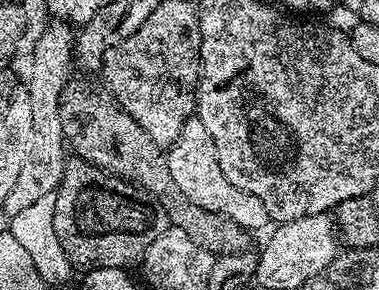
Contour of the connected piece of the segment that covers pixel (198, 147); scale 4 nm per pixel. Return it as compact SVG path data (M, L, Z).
M194 116L186 122L178 140L173 146L167 147L166 153L170 164L170 176L174 176L174 184L178 184L186 200L198 204L198 208L206 208L206 212L218 212L234 220L234 224L249 232L269 225L266 204L262 204L258 196L250 196L242 188L230 184L226 176L222 176L222 168L216 159L214 140L210 132L206 132L206 124L202 124L199 116Z

